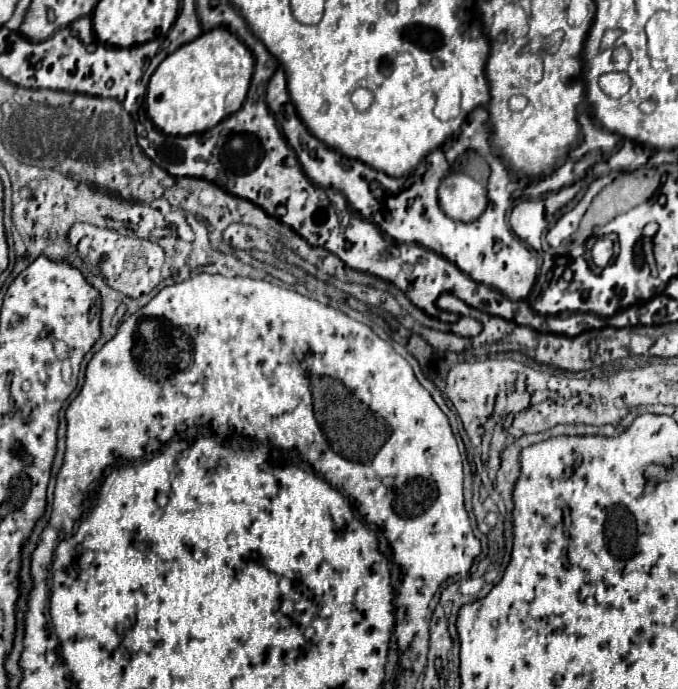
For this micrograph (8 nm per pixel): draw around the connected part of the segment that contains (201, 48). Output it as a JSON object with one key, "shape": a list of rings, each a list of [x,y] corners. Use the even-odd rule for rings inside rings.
{"shape":[[[211,29],[165,57],[147,89],[147,113],[167,135],[193,135],[215,127],[245,101],[255,59],[249,47],[229,33]]]}

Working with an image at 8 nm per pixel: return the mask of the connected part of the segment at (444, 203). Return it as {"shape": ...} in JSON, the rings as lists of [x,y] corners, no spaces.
{"shape":[[[453,173],[439,185],[439,207],[455,221],[475,221],[489,203],[485,187],[473,181],[469,175]]]}

